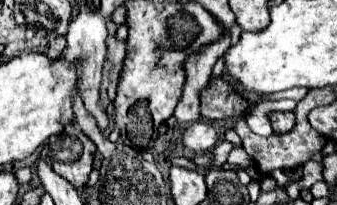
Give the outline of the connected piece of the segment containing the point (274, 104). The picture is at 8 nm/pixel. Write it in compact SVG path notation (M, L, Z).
M290 99L261 101L247 115L247 124L252 132L263 137L269 137L273 134L273 129L268 118L268 113L273 111L293 111L296 105L297 102Z

